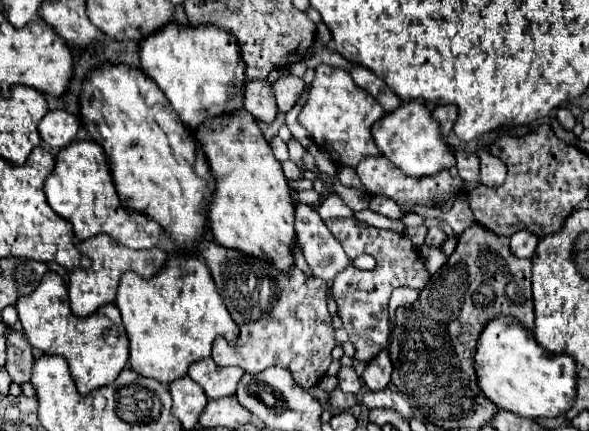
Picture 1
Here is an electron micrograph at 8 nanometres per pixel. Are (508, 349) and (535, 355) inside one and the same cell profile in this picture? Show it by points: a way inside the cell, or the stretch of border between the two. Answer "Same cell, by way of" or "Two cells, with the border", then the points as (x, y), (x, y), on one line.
Same cell, by way of (521, 350)

